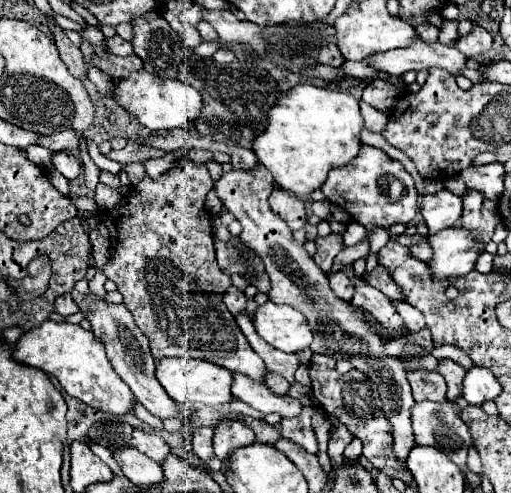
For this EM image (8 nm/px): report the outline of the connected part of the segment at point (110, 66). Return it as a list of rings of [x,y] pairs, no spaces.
[[[93,54],[91,62],[93,62],[95,68],[99,68],[101,72],[105,72],[107,76],[111,76],[115,80],[121,80],[121,78],[129,76],[131,72],[143,68],[141,58],[135,56],[135,54],[123,56],[123,58],[121,56],[113,56],[113,54],[111,56],[97,56],[97,54]]]

